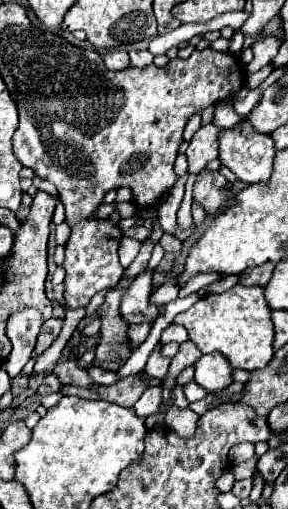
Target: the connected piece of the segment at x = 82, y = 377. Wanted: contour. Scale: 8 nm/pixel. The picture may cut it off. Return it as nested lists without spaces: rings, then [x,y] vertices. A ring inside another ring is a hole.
[[[68,360],[68,362],[60,362],[60,364],[56,364],[54,374],[56,374],[58,380],[64,382],[64,384],[82,386],[82,388],[88,388],[88,386],[92,384],[88,372],[86,372],[86,370],[80,370],[80,368],[76,366],[76,360]]]

